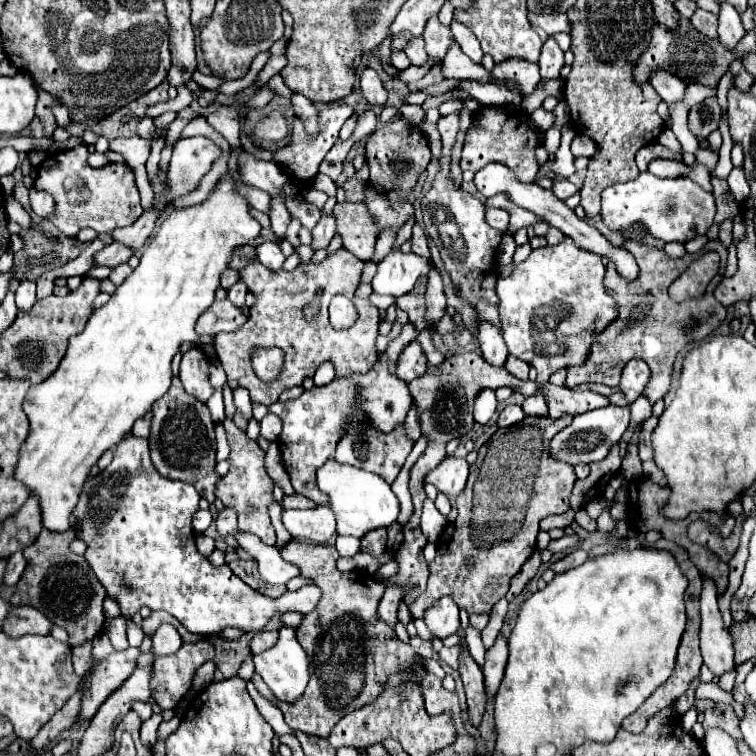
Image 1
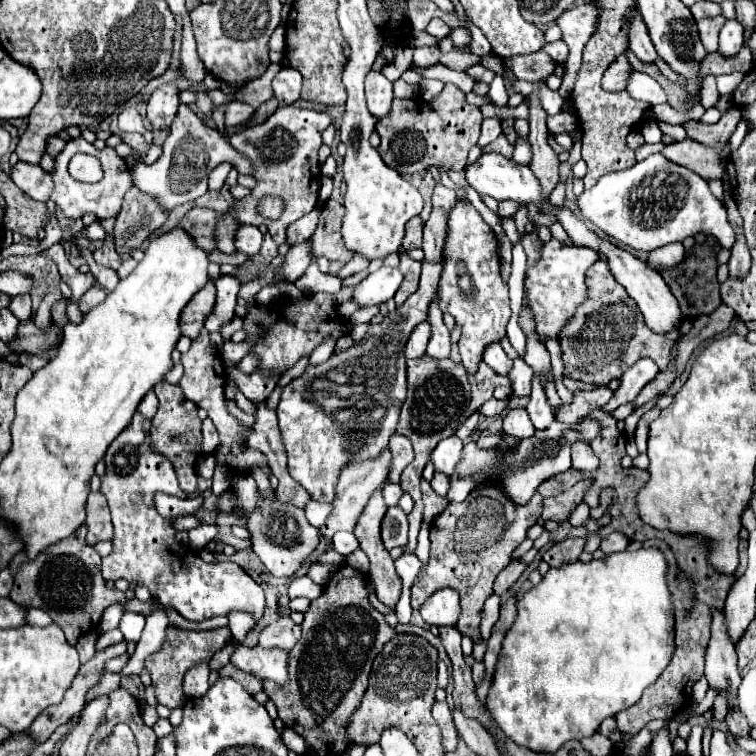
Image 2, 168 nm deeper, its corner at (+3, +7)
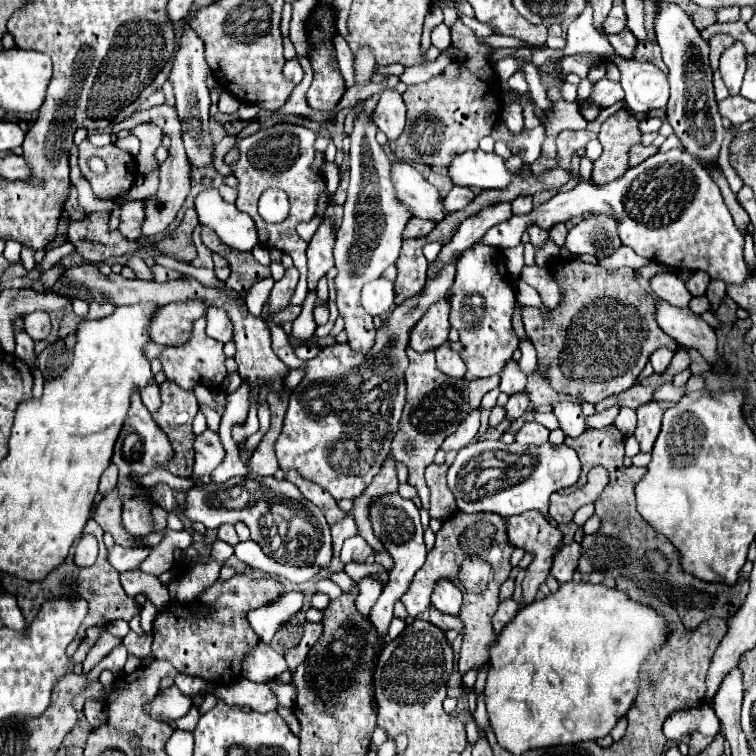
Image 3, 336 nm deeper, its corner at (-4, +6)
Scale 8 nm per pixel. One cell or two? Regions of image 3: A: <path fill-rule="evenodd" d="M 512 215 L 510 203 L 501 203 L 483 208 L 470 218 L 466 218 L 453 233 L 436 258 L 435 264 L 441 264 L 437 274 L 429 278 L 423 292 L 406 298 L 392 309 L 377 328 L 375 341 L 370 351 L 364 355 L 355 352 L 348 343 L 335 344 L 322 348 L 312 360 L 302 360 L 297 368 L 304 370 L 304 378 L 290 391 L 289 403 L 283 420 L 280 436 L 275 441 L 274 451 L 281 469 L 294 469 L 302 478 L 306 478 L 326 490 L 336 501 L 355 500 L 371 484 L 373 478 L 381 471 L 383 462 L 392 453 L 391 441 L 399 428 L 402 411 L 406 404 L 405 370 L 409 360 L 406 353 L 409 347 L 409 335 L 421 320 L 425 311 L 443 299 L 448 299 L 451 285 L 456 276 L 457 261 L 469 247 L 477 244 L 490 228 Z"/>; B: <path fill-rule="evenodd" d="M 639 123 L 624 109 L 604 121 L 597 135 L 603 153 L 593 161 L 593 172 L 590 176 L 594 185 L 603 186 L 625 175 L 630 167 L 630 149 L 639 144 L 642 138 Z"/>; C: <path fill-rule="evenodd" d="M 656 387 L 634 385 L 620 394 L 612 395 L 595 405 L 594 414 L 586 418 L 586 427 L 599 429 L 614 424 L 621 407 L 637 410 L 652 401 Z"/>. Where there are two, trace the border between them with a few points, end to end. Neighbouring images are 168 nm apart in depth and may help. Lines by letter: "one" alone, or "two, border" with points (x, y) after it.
A: one
B: one
C: two, border (620, 407), (616, 404), (594, 413)

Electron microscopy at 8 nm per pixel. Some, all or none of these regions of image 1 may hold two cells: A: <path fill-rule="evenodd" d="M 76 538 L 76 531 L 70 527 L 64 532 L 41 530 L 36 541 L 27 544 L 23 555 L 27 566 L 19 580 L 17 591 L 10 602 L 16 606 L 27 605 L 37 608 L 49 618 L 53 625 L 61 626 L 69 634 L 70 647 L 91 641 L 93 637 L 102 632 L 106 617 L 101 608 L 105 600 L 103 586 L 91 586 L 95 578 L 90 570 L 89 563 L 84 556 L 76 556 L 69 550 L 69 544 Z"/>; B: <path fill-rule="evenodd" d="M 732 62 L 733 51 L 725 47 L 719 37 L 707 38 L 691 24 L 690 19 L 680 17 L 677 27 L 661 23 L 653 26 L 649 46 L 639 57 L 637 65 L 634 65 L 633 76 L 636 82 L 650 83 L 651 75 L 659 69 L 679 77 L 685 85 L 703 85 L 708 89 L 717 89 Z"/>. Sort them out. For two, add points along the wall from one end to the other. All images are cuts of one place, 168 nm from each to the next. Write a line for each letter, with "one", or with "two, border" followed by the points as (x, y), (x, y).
A: one
B: one

